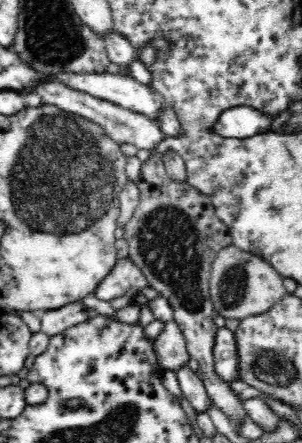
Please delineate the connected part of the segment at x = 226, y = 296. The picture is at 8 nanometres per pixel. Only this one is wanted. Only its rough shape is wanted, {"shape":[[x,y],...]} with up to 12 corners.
{"shape":[[233,244],[211,264],[219,316],[242,321],[285,295],[283,276]]}

